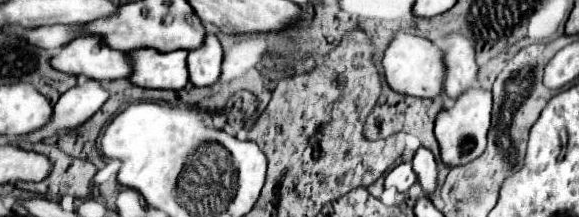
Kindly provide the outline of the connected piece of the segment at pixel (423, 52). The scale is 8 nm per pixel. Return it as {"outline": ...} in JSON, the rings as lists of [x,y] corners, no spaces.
{"outline":[[[397,32],[383,52],[381,66],[383,66],[385,80],[387,80],[389,88],[399,94],[419,96],[419,98],[435,98],[443,92],[445,68],[441,66],[441,50],[427,38],[407,34],[407,32]]]}

